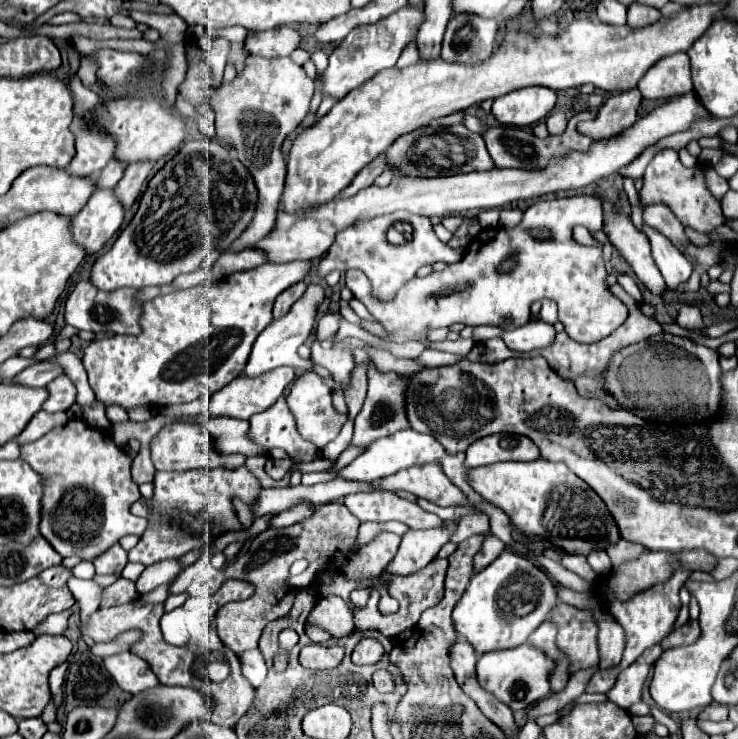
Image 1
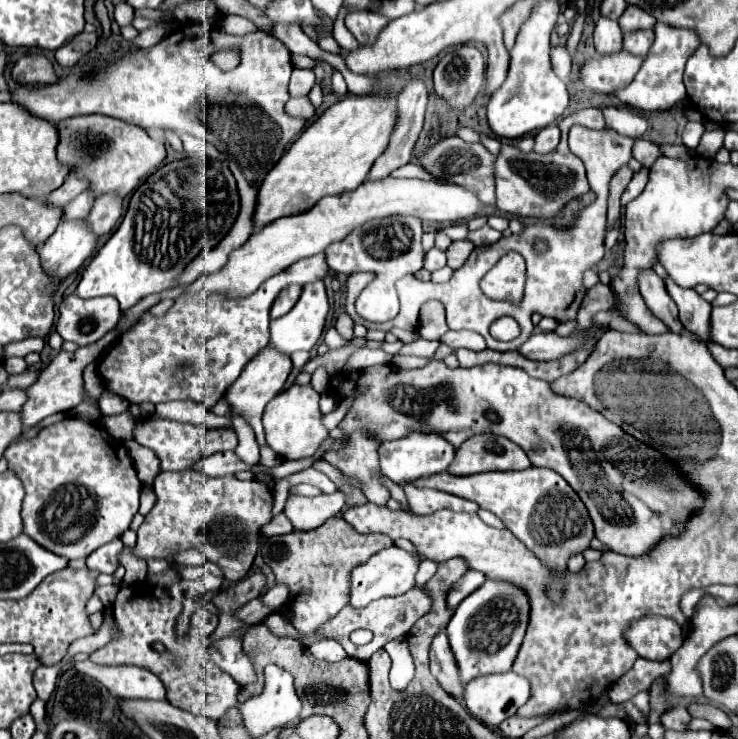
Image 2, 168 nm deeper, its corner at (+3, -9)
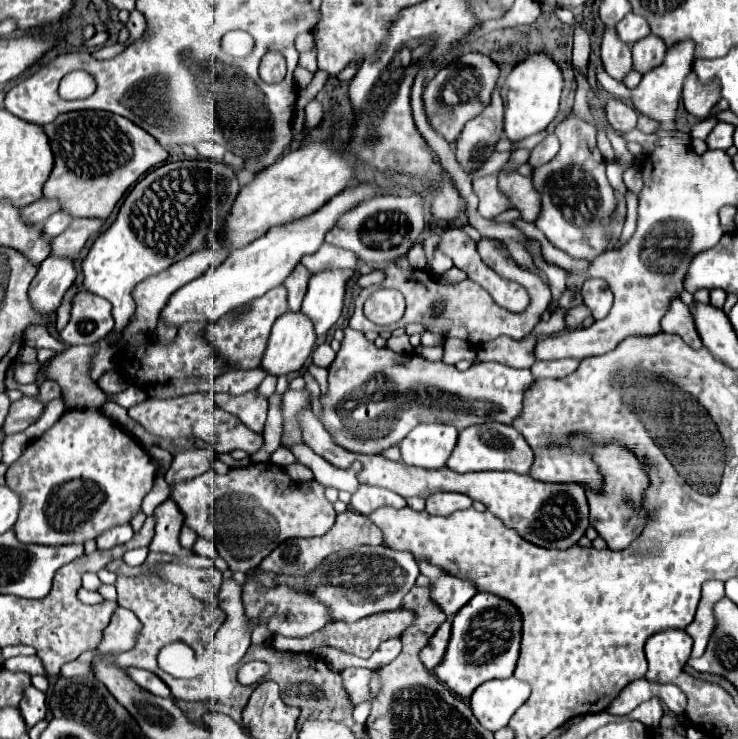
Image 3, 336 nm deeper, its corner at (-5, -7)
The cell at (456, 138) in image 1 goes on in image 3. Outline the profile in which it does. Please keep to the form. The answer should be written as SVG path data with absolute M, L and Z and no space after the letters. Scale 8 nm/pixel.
M510 173L510 175L498 175L498 185L500 189L510 197L512 207L516 207L522 213L522 219L528 223L534 223L542 211L540 203L540 193L534 189L532 179L522 177L520 173Z

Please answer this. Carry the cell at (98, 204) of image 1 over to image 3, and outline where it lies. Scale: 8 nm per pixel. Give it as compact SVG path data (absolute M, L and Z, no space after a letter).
M48 257L40 263L38 273L28 289L28 301L36 313L52 315L66 289L74 283L76 269L74 263L68 259Z

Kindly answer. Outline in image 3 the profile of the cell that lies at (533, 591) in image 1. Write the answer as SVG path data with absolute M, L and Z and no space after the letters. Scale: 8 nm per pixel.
M476 593L460 613L452 619L452 633L446 645L442 661L432 673L460 699L470 699L474 689L490 679L508 679L514 673L520 651L522 621L514 605L492 597L488 593Z

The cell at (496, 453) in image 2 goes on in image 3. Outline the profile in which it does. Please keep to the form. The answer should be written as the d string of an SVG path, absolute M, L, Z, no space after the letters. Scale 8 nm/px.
M482 423L472 425L458 435L456 449L448 459L448 467L456 473L470 473L470 471L516 471L528 473L534 461L534 453L526 439L512 427L504 423Z

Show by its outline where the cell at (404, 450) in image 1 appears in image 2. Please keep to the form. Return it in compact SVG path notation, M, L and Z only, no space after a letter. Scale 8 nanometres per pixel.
M412 433L404 439L396 439L396 441L384 441L378 449L380 455L380 471L382 475L390 477L394 483L414 483L422 477L430 477L436 473L444 473L448 471L450 463L456 457L456 449L446 441L440 439L440 435L420 435L420 433Z

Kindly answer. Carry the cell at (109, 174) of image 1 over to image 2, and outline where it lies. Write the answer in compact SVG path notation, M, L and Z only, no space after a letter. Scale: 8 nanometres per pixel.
M92 191L80 193L72 203L64 207L64 219L84 219L90 213L94 201L96 201L96 195Z

